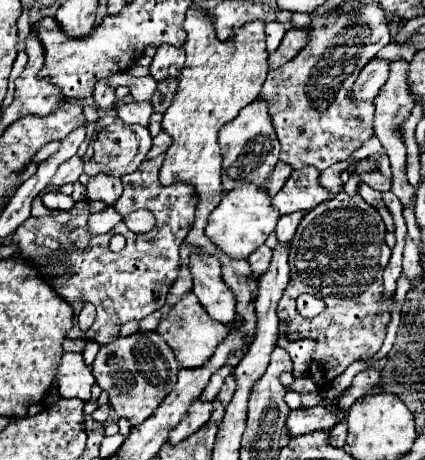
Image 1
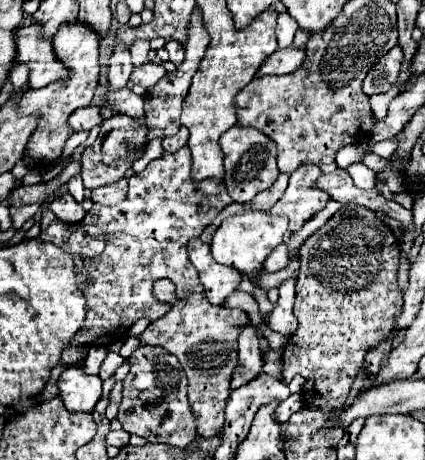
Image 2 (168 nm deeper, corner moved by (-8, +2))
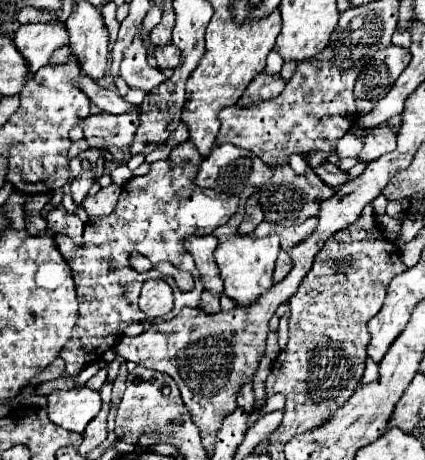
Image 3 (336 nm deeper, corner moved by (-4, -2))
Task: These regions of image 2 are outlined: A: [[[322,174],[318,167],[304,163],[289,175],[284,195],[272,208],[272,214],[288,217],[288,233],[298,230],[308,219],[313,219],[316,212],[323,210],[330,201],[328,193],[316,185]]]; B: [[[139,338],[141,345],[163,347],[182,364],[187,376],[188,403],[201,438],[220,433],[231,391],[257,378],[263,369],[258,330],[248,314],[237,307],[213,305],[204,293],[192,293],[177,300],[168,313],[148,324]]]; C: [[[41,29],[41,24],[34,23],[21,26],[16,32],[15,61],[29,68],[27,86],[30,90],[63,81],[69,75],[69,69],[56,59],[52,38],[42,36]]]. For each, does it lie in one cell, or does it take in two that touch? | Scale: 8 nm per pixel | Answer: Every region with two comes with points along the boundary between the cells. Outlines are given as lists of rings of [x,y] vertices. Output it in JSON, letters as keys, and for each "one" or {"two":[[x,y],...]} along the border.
{"A":"one","B":{"two":[[249,321],[239,329],[236,338],[236,362],[229,382],[231,390]]},"C":"one"}

